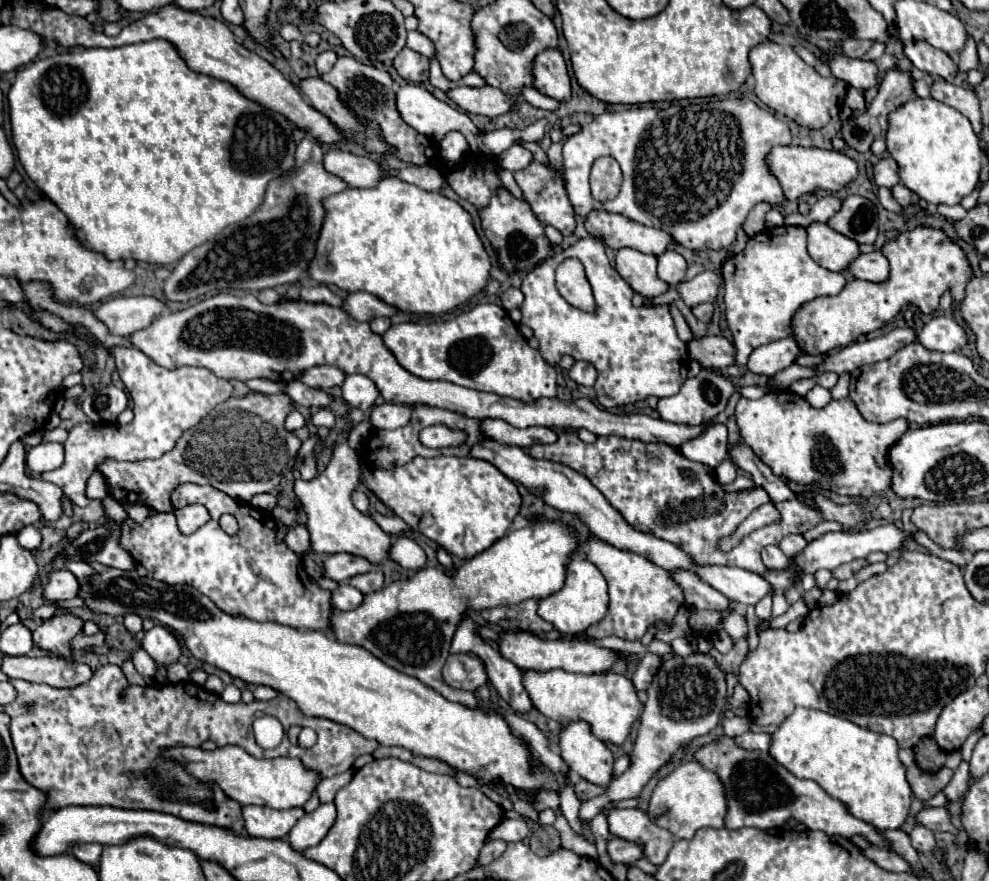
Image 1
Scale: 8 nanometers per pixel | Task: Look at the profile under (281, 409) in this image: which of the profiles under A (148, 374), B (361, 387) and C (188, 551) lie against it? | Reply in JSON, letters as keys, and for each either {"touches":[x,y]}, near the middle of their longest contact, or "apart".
{"A":{"touches":[175,443]},"B":"apart","C":{"touches":[205,484]}}

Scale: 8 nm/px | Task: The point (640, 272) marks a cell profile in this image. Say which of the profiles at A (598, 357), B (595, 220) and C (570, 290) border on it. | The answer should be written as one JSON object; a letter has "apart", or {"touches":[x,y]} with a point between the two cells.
{"A":{"touches":[624,279]},"B":{"touches":[637,250]},"C":"apart"}

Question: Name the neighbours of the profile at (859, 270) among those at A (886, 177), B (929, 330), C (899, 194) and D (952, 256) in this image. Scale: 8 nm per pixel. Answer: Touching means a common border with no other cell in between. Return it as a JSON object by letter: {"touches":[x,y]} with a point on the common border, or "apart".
{"A":"apart","B":"apart","C":"apart","D":{"touches":[876,282]}}

